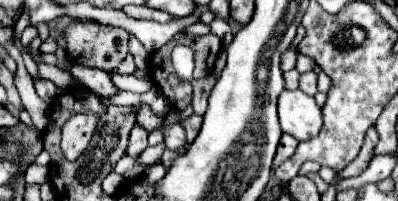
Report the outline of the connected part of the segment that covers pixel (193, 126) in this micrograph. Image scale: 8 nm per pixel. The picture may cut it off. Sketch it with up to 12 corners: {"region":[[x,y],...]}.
{"region":[[197,114],[179,120],[187,132],[187,144],[197,138],[203,117]]}

